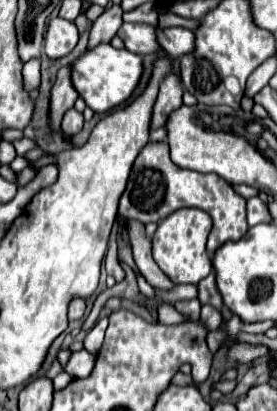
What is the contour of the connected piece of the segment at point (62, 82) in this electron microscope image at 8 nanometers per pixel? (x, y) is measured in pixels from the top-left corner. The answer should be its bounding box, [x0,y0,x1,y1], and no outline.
[49,67,79,133]

